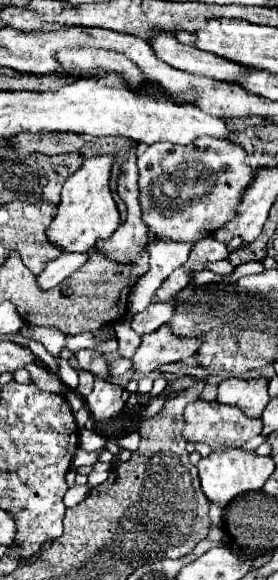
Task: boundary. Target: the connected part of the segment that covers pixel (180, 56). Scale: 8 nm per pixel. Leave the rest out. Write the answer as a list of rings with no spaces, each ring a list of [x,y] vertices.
[[[154,29],[156,35],[148,39],[152,45],[156,57],[168,65],[174,65],[174,69],[192,73],[192,75],[202,75],[210,79],[220,79],[220,81],[234,81],[238,73],[248,73],[252,71],[250,67],[234,65],[232,61],[222,61],[220,57],[214,57],[212,53],[200,51],[194,45],[182,45],[176,41],[176,37],[164,29]]]

